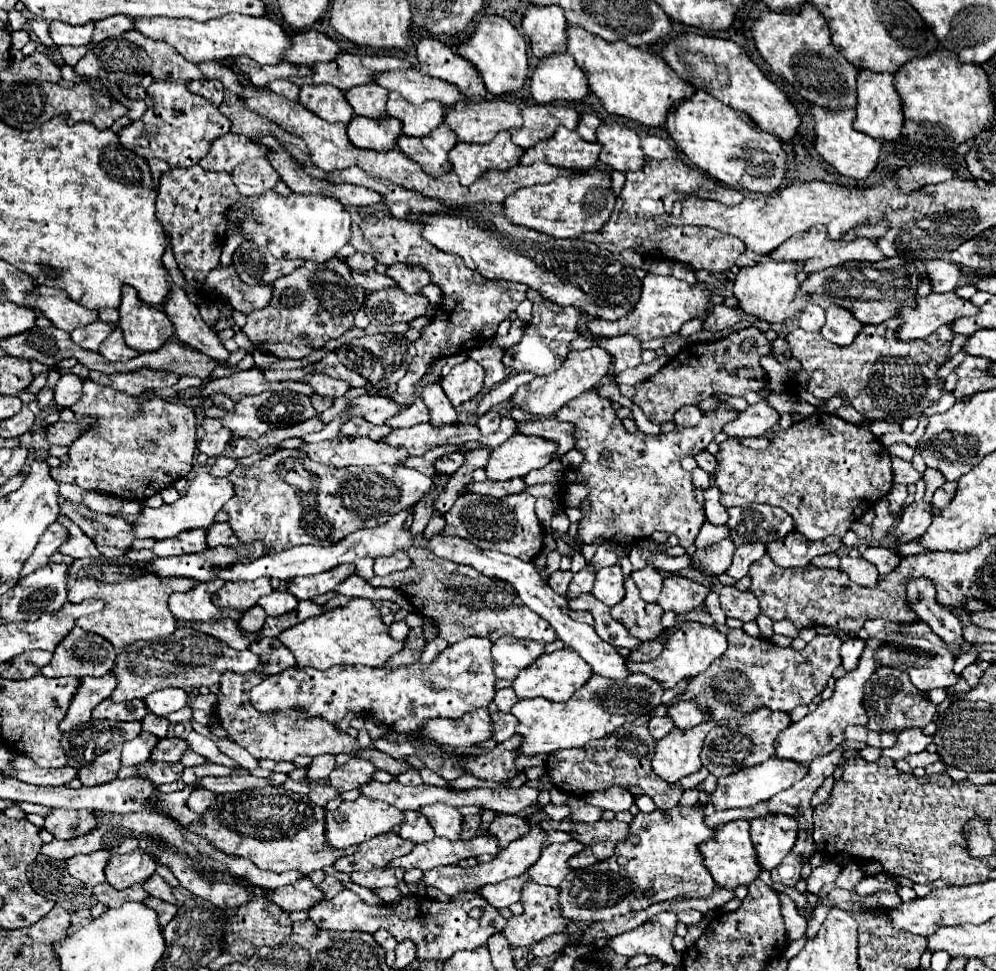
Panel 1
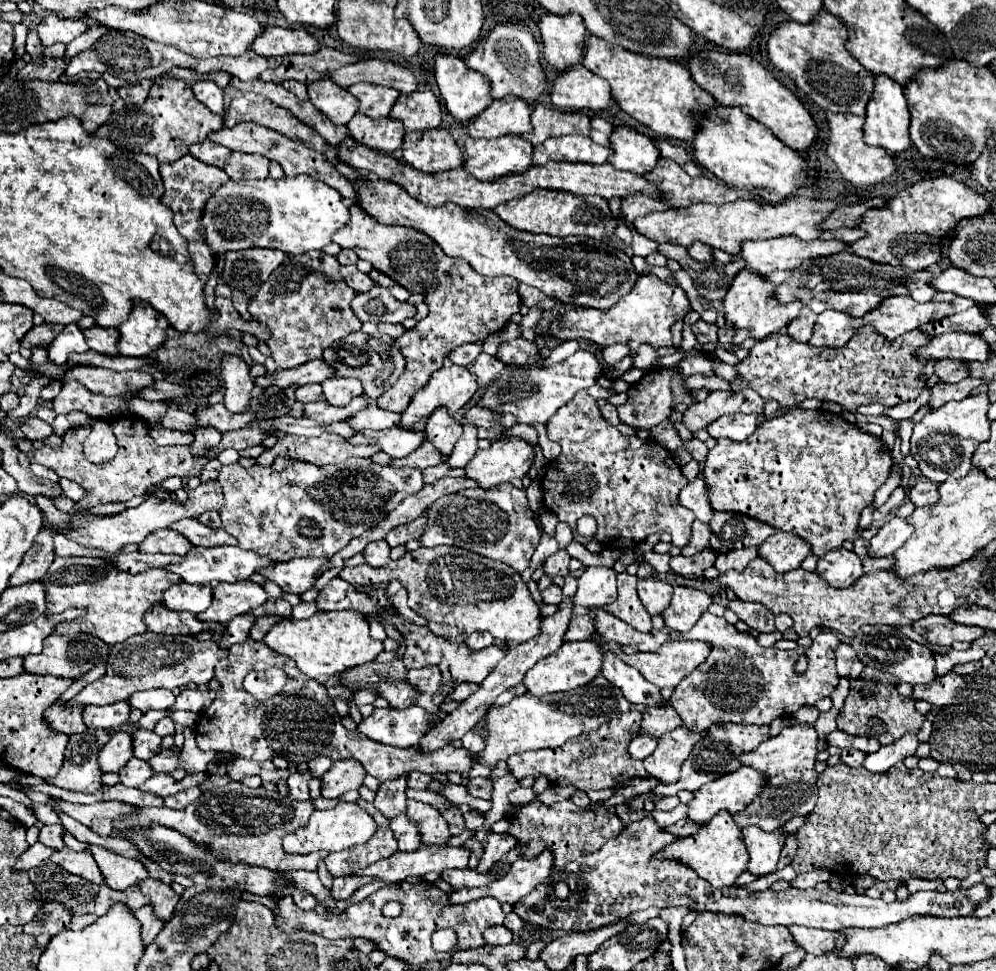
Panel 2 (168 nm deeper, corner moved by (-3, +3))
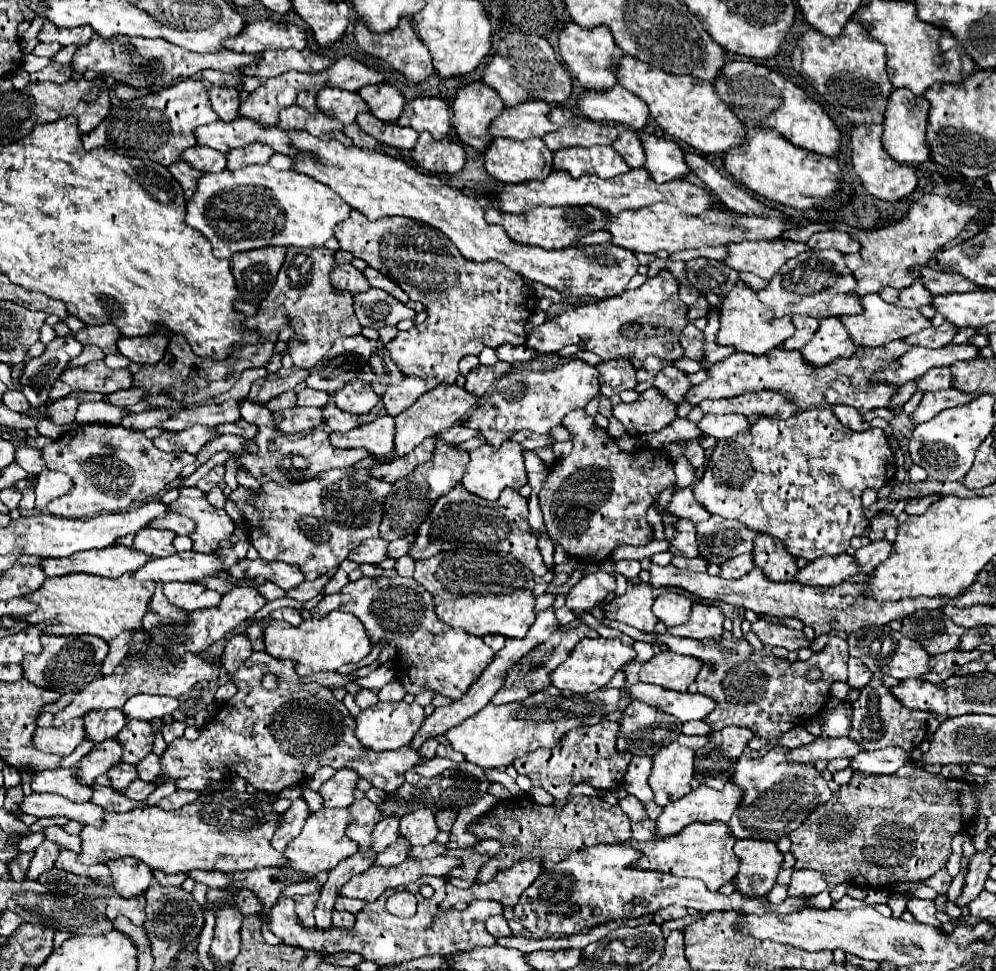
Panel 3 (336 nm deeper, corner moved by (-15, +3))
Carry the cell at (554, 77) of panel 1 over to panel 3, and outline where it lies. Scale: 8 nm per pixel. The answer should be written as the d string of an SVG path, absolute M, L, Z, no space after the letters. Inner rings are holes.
M620 84L610 90L586 90L578 100L578 108L590 120L626 124L634 130L640 130L648 120L648 106Z

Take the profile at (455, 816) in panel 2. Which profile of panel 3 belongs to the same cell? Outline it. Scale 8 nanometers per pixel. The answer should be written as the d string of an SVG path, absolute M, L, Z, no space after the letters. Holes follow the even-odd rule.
M442 810L436 814L436 822L438 822L438 828L444 830L444 832L450 832L450 828L454 826L458 818L458 812L456 810Z

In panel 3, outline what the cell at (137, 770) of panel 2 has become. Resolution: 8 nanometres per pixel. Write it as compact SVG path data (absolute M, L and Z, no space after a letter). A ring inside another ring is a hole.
M120 764L120 766L112 768L112 772L108 772L108 776L110 776L114 788L124 790L138 778L138 770L134 764Z

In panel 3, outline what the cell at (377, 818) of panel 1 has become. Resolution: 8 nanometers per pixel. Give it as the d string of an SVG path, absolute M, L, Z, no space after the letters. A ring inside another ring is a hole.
M322 808L318 812L312 812L300 832L298 838L288 842L284 856L288 858L288 866L282 874L282 878L288 878L290 882L298 882L302 876L316 876L322 870L334 868L340 860L352 856L358 852L358 844L346 836L346 828L350 826L350 810L348 808Z

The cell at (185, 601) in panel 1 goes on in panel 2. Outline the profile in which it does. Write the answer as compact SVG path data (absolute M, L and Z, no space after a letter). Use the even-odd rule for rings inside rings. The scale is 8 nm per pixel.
M174 584L164 592L162 602L168 610L188 610L198 614L212 604L212 588L210 584Z

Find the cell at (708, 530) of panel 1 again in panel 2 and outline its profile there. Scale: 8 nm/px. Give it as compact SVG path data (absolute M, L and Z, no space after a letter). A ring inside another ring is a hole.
M700 520L692 522L692 534L690 534L690 542L688 542L688 546L684 546L682 554L684 554L684 556L692 556L692 554L696 554L696 552L704 550L704 548L708 546L710 536L712 536L712 532L710 532L708 524L704 524L704 522L700 522Z

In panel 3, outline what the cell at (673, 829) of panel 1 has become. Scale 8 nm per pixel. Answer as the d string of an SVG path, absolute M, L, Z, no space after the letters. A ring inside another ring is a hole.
M598 844L570 854L560 864L546 868L544 876L520 896L520 904L514 908L516 920L534 938L564 938L608 920L640 918L672 904L696 908L702 914L714 910L740 910L760 916L768 912L770 902L764 896L710 892L706 884L696 878L676 878L666 872L636 870L632 864L636 864L640 856L640 850L626 844Z

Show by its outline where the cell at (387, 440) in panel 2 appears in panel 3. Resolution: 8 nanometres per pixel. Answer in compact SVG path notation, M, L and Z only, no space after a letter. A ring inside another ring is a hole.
M382 416L350 432L332 432L332 444L336 448L370 448L376 456L392 456L396 452L394 436L394 418Z

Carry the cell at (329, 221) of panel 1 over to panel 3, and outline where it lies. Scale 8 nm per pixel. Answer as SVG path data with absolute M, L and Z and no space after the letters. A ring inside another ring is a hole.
M248 166L240 170L224 170L218 174L204 174L198 184L196 196L188 202L186 222L200 230L212 244L218 258L232 258L236 252L264 248L264 246L300 246L318 248L334 236L334 228L350 216L352 208L332 192L326 184L300 174L296 170L280 172L270 166Z

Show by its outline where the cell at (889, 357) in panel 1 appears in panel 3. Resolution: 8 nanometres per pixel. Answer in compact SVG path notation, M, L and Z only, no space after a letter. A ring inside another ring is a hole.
M896 340L890 344L884 344L880 348L858 348L850 358L838 358L826 366L812 366L806 362L800 354L800 350L784 350L784 348L772 348L766 354L754 356L748 352L736 352L734 356L716 362L708 368L708 380L692 386L686 394L686 400L692 404L700 404L706 398L734 398L748 392L778 392L786 396L790 402L794 402L800 410L808 408L824 408L830 404L846 404L856 408L860 414L878 408L878 406L890 406L892 398L898 392L898 386L892 384L878 384L872 386L872 374L878 370L884 370L890 362L896 362L904 352L912 350L914 346L906 340Z

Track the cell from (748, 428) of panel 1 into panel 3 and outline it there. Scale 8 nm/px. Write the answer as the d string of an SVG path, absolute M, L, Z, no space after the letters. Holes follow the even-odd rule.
M704 414L704 418L698 422L698 428L706 436L714 436L718 440L726 440L728 436L740 434L740 432L750 432L752 422L744 414L724 414L724 416L712 416Z

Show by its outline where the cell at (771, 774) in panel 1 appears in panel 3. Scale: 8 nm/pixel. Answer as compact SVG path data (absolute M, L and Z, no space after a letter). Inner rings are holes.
M728 782L724 790L714 790L708 786L698 786L684 798L668 804L658 816L658 834L672 836L692 822L728 822L734 810L740 806L744 790Z

